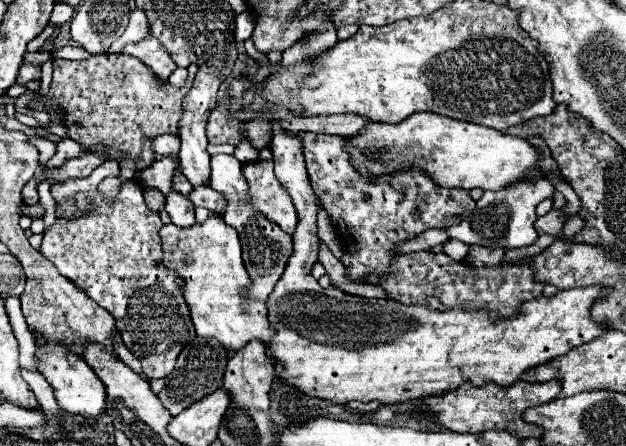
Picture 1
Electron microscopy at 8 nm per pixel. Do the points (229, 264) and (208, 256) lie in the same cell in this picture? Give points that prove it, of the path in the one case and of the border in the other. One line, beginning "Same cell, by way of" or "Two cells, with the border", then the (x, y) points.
Same cell, by way of (219, 262)

